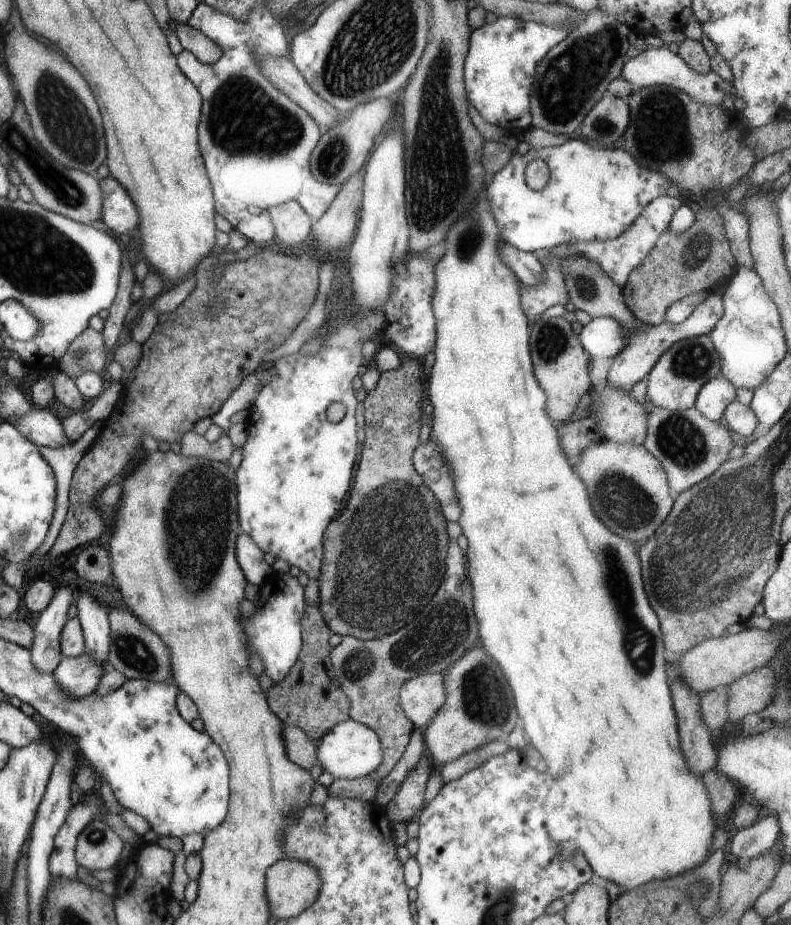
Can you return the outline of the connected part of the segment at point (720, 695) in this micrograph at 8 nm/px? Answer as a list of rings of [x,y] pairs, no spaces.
[[[726,686],[705,691],[699,697],[700,715],[706,727],[710,732],[713,732],[713,730],[715,730],[715,732],[721,730],[728,712],[726,707],[728,699]]]

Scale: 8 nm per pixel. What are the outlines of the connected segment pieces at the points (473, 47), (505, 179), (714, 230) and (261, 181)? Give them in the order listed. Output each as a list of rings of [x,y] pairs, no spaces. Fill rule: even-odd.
[[[497,17],[491,24],[483,24],[472,29],[470,43],[463,63],[464,89],[468,104],[471,104],[486,123],[499,126],[508,134],[519,134],[525,130],[530,120],[528,111],[529,89],[533,80],[534,68],[543,55],[569,33],[564,27],[545,26],[511,17]]]
[[[567,139],[554,147],[531,147],[524,155],[515,151],[496,173],[493,173],[486,188],[490,211],[499,229],[499,236],[505,244],[520,251],[541,253],[561,243],[571,241],[606,241],[619,236],[655,197],[663,195],[672,184],[661,173],[637,164],[632,156],[621,146],[595,148],[579,139]],[[533,159],[541,159],[548,168],[547,183],[541,190],[532,190],[524,180],[525,165]]]
[[[698,202],[695,220],[681,233],[672,233],[665,229],[655,241],[653,248],[647,253],[642,263],[639,263],[633,271],[629,273],[627,282],[622,286],[624,303],[631,311],[631,314],[646,325],[658,325],[664,321],[666,310],[677,302],[680,298],[688,294],[714,288],[715,284],[727,281],[736,271],[736,260],[730,253],[728,238],[723,228],[722,218],[719,216],[716,207],[707,206]]]
[[[198,1],[185,24],[202,32],[222,50],[215,62],[205,64],[199,62],[187,49],[175,55],[179,70],[195,85],[201,97],[197,134],[201,158],[205,162],[205,170],[213,188],[214,211],[225,218],[233,230],[257,246],[274,239],[274,226],[267,212],[269,207],[295,200],[313,221],[318,219],[340,191],[340,184],[320,183],[310,171],[309,157],[322,130],[310,114],[281,94],[256,67],[256,62],[263,55],[287,56],[287,40],[281,24],[261,5],[253,7],[248,19],[243,22],[231,15],[217,12],[201,1]],[[249,206],[257,206],[261,211],[257,215],[251,214],[247,211]]]

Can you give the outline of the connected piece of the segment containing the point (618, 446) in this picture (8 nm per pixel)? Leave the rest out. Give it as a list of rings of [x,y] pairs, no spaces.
[[[607,438],[587,445],[571,462],[585,490],[593,514],[617,536],[643,542],[665,520],[674,495],[667,486],[666,474],[659,461],[641,445],[618,443]]]

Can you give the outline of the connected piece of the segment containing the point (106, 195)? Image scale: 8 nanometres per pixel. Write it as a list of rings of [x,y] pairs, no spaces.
[[[111,175],[99,178],[102,192],[100,220],[115,234],[125,234],[137,226],[137,210],[123,190],[123,186]]]

